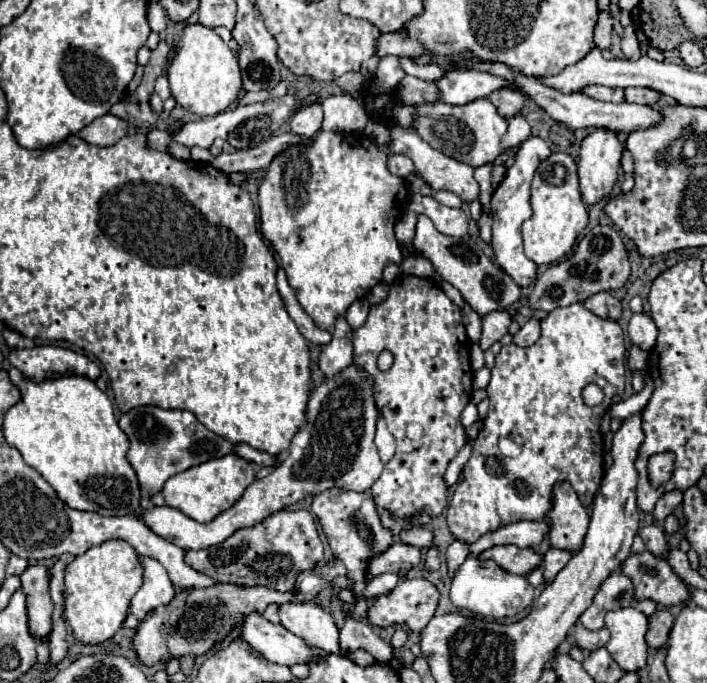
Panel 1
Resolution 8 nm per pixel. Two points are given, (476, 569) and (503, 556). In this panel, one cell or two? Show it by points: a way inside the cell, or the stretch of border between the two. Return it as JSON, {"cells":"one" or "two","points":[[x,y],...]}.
{"cells":"two","points":[[478,557],[480,560],[493,560],[500,568],[504,568],[504,570],[512,574],[527,577]]}

